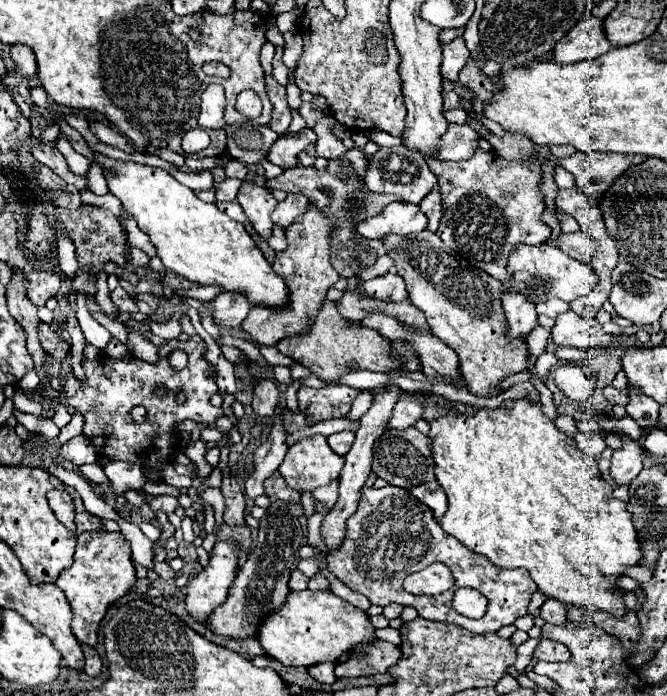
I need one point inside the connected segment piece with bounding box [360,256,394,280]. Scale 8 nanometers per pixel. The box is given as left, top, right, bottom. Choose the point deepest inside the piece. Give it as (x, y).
(382, 265)

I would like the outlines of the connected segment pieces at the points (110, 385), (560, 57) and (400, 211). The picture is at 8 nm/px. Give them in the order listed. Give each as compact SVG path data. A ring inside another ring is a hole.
M196 334L190 338L190 342L176 342L168 340L166 346L162 346L160 362L148 364L144 360L114 360L100 356L94 362L82 364L86 370L86 382L76 380L72 374L66 378L64 396L70 406L76 408L84 416L84 436L94 444L98 450L98 456L112 462L112 460L124 460L124 462L136 462L152 472L160 472L160 464L168 460L170 454L178 448L178 424L192 418L198 424L214 424L216 418L224 414L222 408L216 408L210 404L210 396L214 390L218 390L216 382L208 378L208 372L216 372L214 366L210 366L206 360L202 360L202 352L206 350L204 340ZM174 348L182 348L188 354L188 366L178 372L168 364L168 356ZM166 386L168 394L158 396L156 388ZM176 390L182 390L186 394L186 402L176 402ZM134 406L144 406L148 410L146 420L152 422L134 422L130 416Z
M588 16L558 42L558 46L554 48L554 62L574 64L582 60L596 60L610 48L612 44L602 32L602 20L596 16Z
M392 202L388 204L388 208L384 208L384 212L380 212L378 216L360 222L358 232L366 238L376 238L382 240L388 234L400 234L400 236L408 236L408 234L418 234L422 230L426 230L426 216L420 212L418 206L410 206L400 204L400 202Z

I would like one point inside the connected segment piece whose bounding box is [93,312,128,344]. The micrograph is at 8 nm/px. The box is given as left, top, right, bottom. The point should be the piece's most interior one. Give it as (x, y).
(117, 330)

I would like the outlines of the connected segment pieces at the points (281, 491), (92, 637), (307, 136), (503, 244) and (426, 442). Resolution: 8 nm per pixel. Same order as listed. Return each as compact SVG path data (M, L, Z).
M272 472L266 482L264 482L264 488L266 488L266 496L270 498L270 502L276 502L276 500L284 500L284 502L300 502L300 494L292 488L286 486L284 478L280 476L280 472Z
M86 532L78 536L74 564L60 572L56 586L64 590L72 606L74 612L72 630L80 644L96 646L98 626L106 610L110 608L110 604L128 594L134 584L136 584L136 570L132 562L132 550L120 532Z
M304 128L302 132L294 134L294 136L280 136L276 146L272 146L268 160L276 166L280 166L282 170L288 168L296 168L298 166L298 154L302 150L308 148L308 144L316 142L316 134L310 128Z
M478 148L476 154L468 160L440 162L436 158L428 158L428 166L436 174L440 190L442 190L442 220L436 234L442 238L442 242L448 248L458 252L468 262L472 262L472 266L488 272L492 278L500 282L510 280L506 264L516 244L540 246L552 234L552 230L542 222L544 198L538 188L542 180L542 170L536 158L528 162L510 162L494 152L482 152Z
M416 428L404 430L404 434L396 434L396 430L386 430L380 440L374 446L374 462L372 470L378 478L386 480L392 486L400 486L404 490L410 490L414 486L420 486L424 482L430 482L436 478L434 474L434 460L432 460L432 440L424 434L420 434Z

